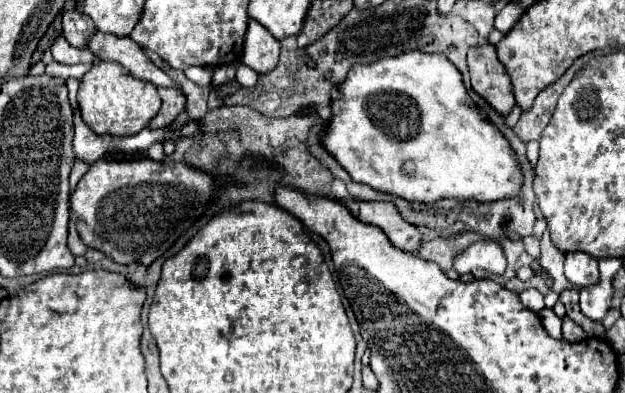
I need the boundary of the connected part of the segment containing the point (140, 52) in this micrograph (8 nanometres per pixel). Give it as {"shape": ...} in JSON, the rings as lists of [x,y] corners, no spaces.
{"shape":[[[95,32],[95,36],[89,40],[89,48],[99,60],[121,64],[133,78],[153,82],[155,86],[179,88],[179,84],[175,84],[159,66],[155,66],[145,50],[139,48],[139,44],[135,44],[131,38]]]}

